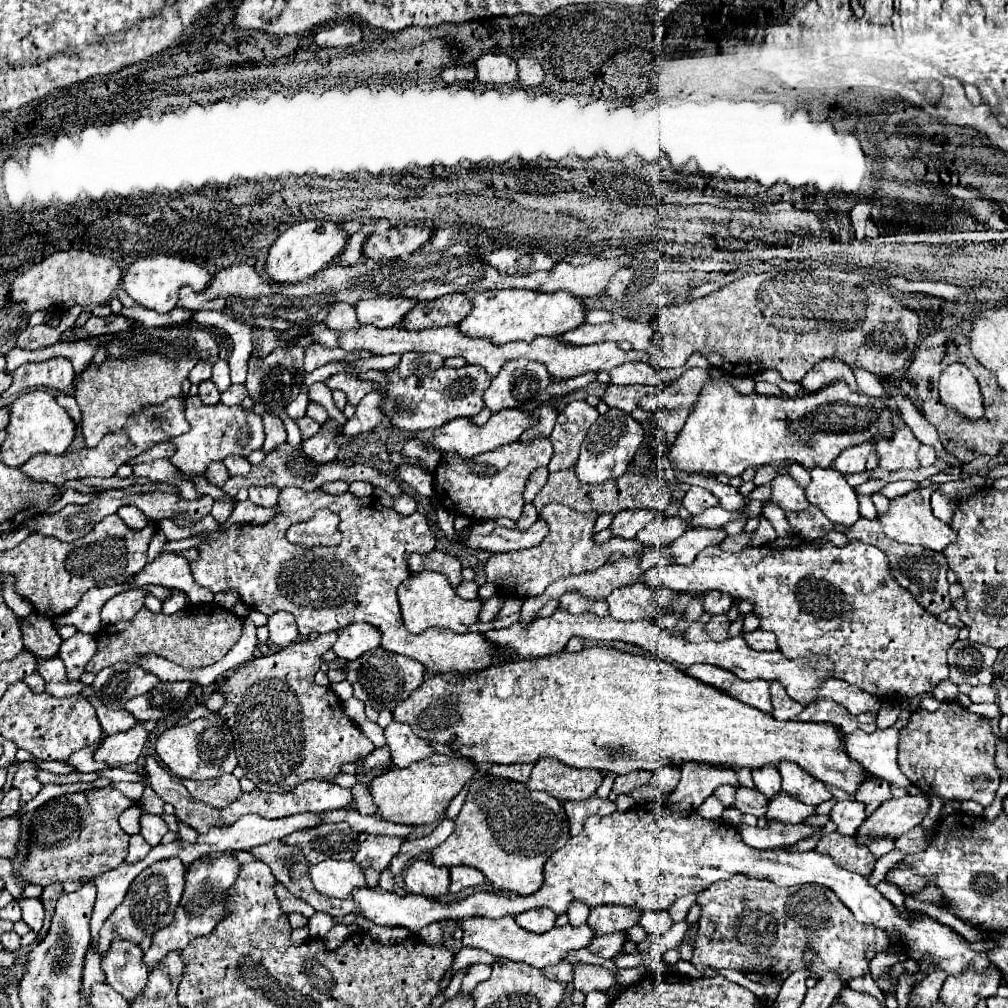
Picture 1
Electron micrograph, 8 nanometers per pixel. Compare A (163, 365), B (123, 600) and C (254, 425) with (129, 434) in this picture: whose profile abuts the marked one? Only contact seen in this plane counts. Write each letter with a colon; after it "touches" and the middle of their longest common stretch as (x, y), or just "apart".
A: touches (132, 416)
B: apart
C: touches (185, 420)

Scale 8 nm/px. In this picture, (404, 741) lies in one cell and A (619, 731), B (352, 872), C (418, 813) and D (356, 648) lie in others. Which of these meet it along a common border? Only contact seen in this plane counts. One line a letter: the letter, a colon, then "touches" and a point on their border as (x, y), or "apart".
A: touches (413, 731)
B: apart
C: touches (412, 762)
D: apart

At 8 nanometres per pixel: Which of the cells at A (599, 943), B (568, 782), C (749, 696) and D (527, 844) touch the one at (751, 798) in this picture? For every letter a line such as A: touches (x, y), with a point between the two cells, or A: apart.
A: apart
B: apart
C: apart
D: apart

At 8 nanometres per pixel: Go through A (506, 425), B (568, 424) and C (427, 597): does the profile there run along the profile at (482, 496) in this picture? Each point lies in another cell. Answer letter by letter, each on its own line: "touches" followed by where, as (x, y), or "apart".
A: touches (481, 453)
B: touches (553, 450)
C: apart

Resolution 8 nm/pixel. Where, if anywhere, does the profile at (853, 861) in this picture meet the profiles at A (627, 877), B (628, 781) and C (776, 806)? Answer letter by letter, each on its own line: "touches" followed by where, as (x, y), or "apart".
A: touches (838, 864)
B: apart
C: apart

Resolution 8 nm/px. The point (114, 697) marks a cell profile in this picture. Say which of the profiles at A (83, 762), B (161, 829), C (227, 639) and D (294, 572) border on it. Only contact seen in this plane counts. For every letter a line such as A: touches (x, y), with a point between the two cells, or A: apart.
A: apart
B: apart
C: touches (113, 664)
D: apart

